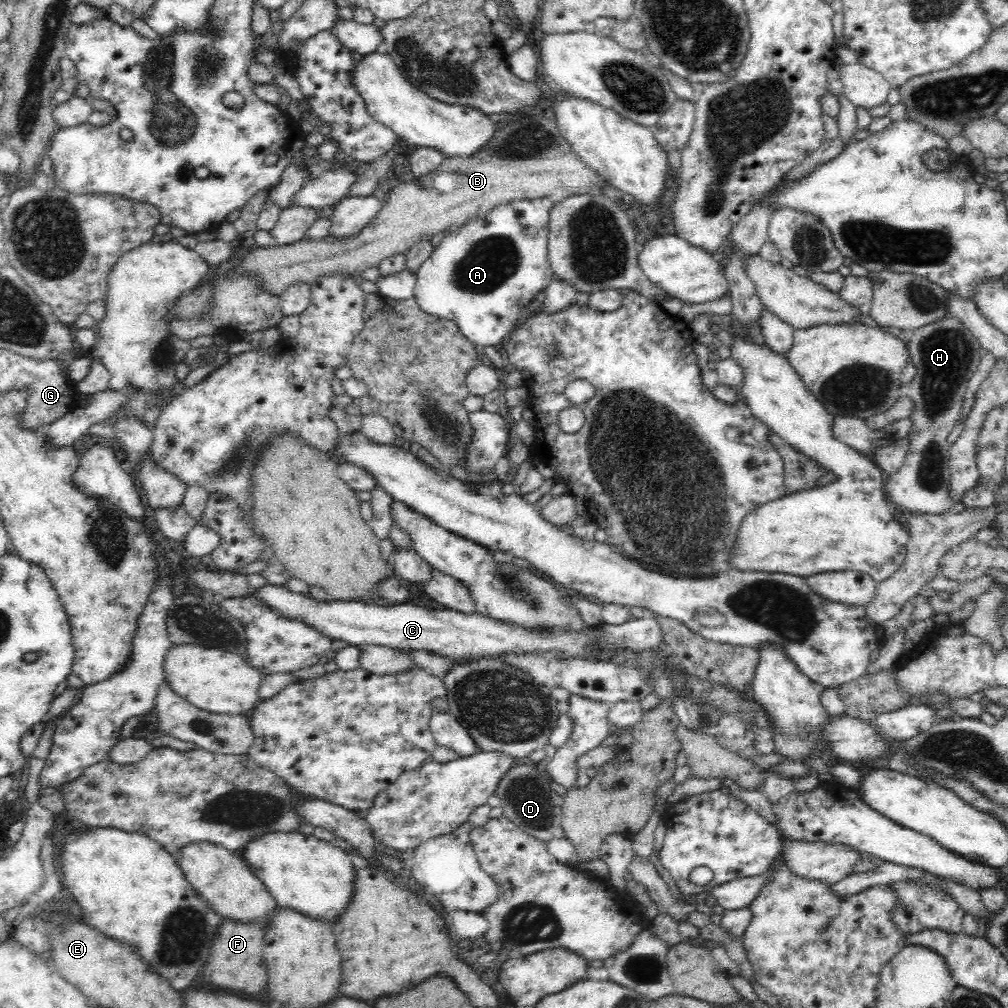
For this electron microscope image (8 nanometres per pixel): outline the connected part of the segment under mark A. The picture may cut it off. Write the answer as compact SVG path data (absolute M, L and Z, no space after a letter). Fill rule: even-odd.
M551 197L542 200L514 200L495 207L488 216L470 220L466 226L446 235L441 244L422 263L416 272L413 297L422 312L436 319L450 320L477 348L494 346L506 338L517 326L522 308L530 300L541 296L554 273L548 260L549 210L555 204Z

